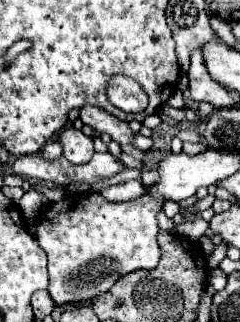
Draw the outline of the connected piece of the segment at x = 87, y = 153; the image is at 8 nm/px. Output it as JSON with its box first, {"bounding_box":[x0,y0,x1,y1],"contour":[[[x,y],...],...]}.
{"bounding_box":[60,127,94,163],"contour":[[[74,127],[64,129],[60,133],[62,149],[64,149],[64,157],[70,163],[86,163],[90,161],[90,157],[94,155],[94,143],[92,137],[86,137],[82,131],[76,131]]]}

